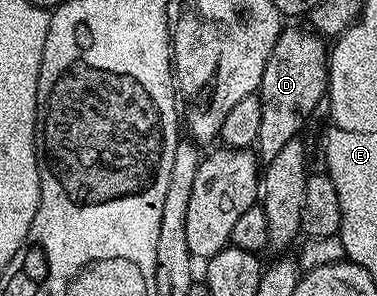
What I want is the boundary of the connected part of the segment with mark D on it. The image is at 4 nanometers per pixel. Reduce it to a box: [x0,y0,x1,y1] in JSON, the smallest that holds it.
[256,26,328,161]

